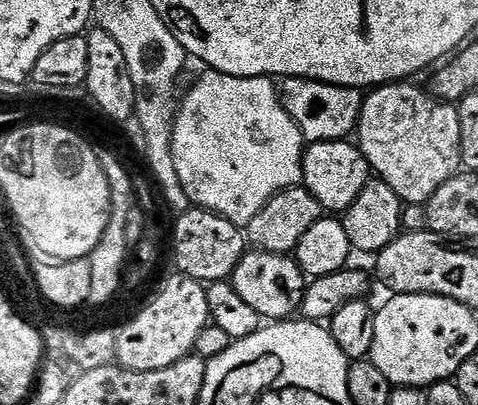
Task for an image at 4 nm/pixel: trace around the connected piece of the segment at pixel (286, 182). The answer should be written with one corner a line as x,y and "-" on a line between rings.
206,72
201,76
200,83
185,94
178,107
175,116
175,131
171,137
171,167
175,170
175,178
179,182
179,187
187,193
187,199
198,209
219,214
220,217
232,222
234,226
246,228
249,220
253,220
253,216
257,216
257,212
261,212
261,208
265,208
265,204
269,204
269,200
274,194
279,194
282,190
296,189
302,183
304,149
305,141
302,133
298,125
290,118
289,112
282,106
280,91
271,78
234,78
228,74

